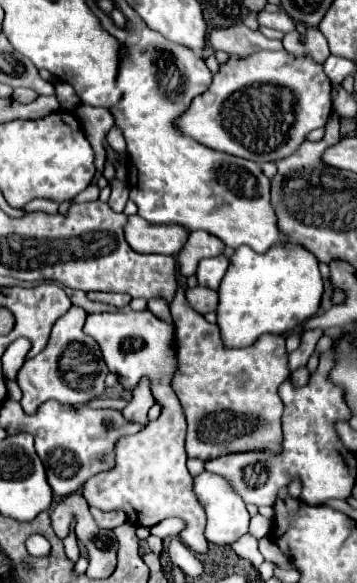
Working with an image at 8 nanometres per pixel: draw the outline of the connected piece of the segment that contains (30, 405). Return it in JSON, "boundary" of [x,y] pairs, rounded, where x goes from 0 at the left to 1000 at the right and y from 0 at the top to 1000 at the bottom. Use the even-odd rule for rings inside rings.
{"boundary":[[[204,523],[193,530],[193,537],[176,540],[154,554],[137,592],[109,609],[76,616],[70,626],[53,633],[48,657],[64,671],[59,698],[70,708],[98,710],[104,695],[115,695],[137,684],[160,684],[188,695],[232,695],[289,674],[294,647],[300,647],[305,633],[289,623],[272,585],[232,571],[238,544],[244,544],[244,537],[227,527]],[[232,626],[244,626],[244,630],[232,630]]]}

